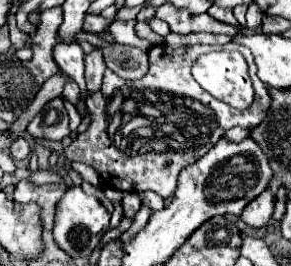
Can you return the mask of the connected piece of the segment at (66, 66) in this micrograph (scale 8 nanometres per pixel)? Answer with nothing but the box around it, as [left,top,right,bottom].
[53,43,87,115]

